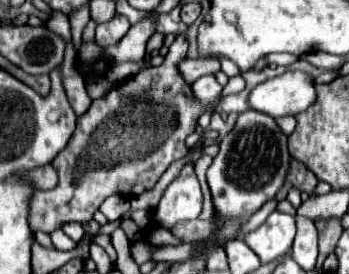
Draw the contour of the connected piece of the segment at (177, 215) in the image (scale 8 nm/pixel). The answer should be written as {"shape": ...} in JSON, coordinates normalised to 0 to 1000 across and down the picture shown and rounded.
{"shape":[[[533,599],[516,642],[476,686],[458,745],[441,759],[441,832],[493,832],[521,803],[562,803],[579,766],[579,693],[556,606]]]}

